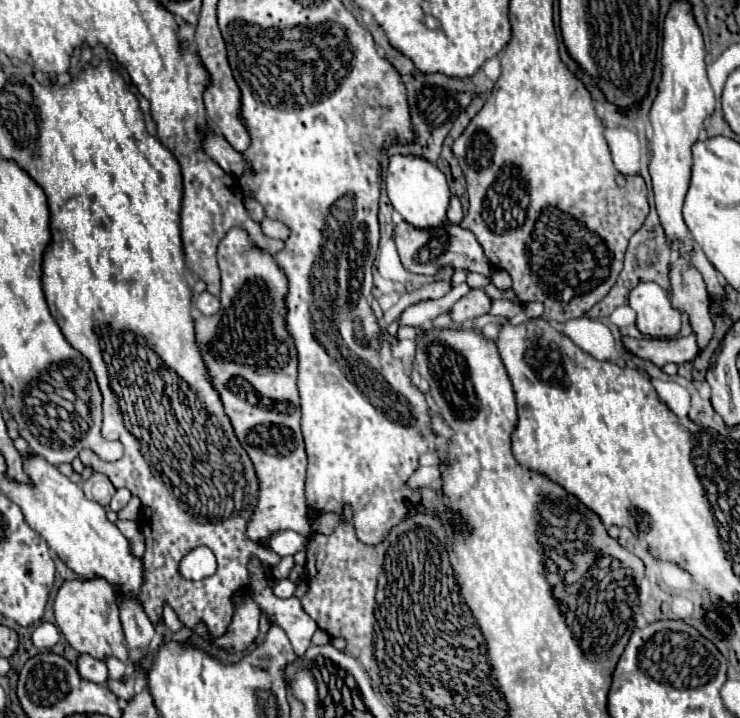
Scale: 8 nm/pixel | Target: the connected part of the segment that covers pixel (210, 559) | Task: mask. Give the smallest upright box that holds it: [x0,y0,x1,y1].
[180,547,216,581]

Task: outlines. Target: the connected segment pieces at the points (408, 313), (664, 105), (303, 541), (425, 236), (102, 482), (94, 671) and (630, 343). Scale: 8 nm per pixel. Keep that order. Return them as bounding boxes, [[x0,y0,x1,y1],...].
[[400,283,470,327],[650,1,714,257],[268,531,308,555],[394,221,492,277],[82,473,116,507],[78,655,108,685],[622,333,698,367]]

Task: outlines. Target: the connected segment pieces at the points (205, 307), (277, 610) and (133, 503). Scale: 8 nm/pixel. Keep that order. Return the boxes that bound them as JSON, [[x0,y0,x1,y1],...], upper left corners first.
[[196,291,220,315],[262,597,318,657],[118,496,142,520]]

